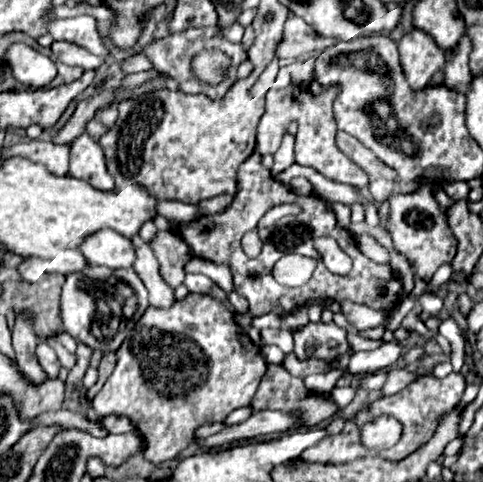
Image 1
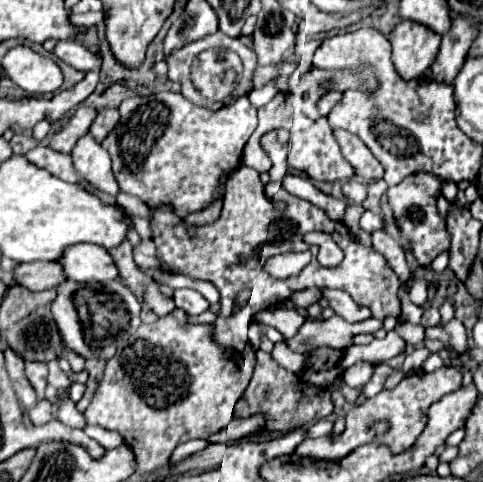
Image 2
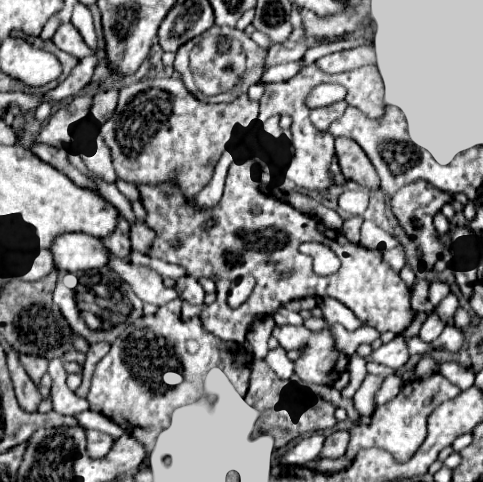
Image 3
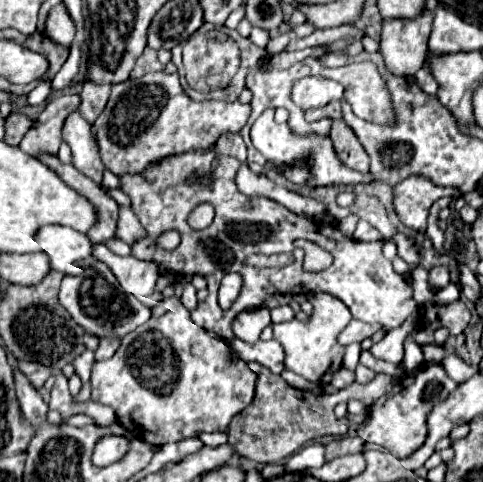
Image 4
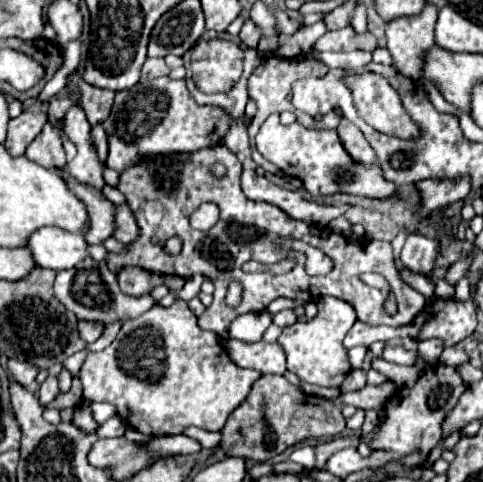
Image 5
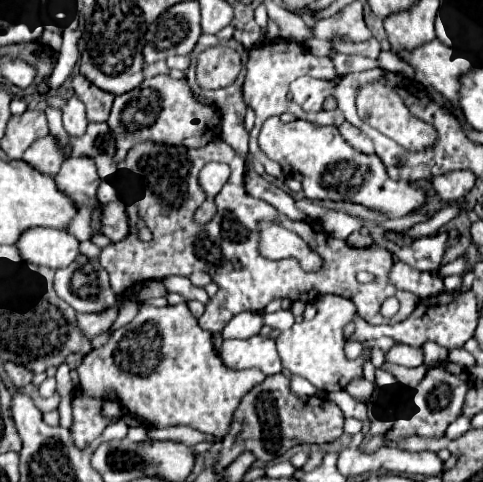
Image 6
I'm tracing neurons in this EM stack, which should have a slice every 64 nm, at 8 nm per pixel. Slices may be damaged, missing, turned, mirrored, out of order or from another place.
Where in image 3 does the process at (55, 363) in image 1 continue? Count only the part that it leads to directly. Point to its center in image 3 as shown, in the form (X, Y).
(36, 366)

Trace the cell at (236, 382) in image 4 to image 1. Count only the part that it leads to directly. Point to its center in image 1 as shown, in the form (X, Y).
(184, 366)

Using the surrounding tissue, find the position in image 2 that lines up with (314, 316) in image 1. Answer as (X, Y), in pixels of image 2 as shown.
(308, 312)

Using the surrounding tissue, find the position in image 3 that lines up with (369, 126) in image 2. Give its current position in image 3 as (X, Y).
(368, 136)

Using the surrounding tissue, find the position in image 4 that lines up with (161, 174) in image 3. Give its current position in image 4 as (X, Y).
(155, 170)

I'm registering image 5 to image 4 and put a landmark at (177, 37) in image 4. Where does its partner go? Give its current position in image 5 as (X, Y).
(183, 41)

